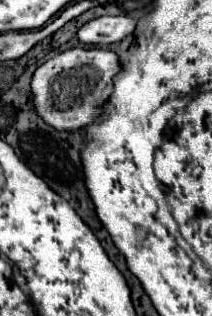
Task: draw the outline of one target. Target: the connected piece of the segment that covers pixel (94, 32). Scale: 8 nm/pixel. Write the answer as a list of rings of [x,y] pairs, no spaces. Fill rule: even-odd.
[[[97,17],[85,23],[77,37],[87,45],[111,45],[133,33],[135,21],[129,17]]]

